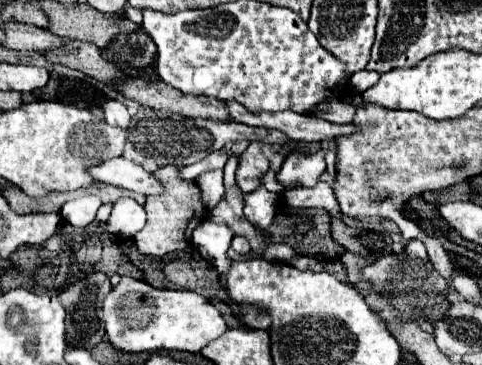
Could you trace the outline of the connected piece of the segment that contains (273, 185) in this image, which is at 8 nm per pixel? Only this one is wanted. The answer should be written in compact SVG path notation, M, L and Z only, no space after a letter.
M269 169L262 177L262 185L271 192L281 193L284 187L277 181L276 173Z

